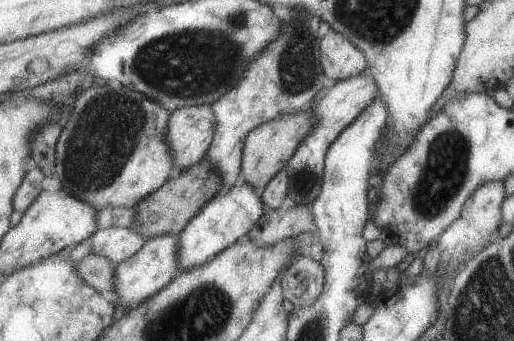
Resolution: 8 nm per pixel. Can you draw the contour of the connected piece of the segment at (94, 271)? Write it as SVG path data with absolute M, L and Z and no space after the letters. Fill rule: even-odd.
M89 253L76 265L82 279L96 291L114 291L117 265L107 257Z

